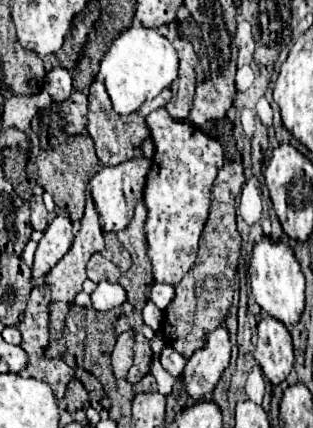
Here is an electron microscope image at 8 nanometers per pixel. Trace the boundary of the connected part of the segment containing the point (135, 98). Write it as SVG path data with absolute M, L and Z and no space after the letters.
M134 25L114 39L100 63L100 75L104 77L112 107L118 113L128 115L138 111L144 101L154 99L166 87L170 87L170 83L178 77L178 55L172 43L160 35L158 29Z

